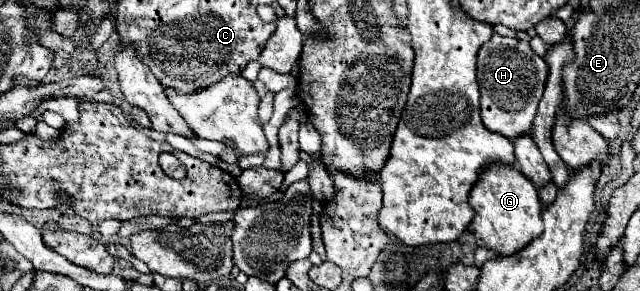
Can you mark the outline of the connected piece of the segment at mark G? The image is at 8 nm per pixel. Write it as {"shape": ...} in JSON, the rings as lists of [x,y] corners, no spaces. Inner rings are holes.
{"shape":[[[497,161],[489,163],[481,171],[477,183],[471,189],[469,205],[475,209],[471,227],[475,231],[477,245],[493,249],[499,255],[513,255],[523,245],[527,245],[529,241],[533,241],[543,233],[543,221],[541,221],[543,203],[539,201],[537,187],[513,165],[507,163],[499,165]]]}

